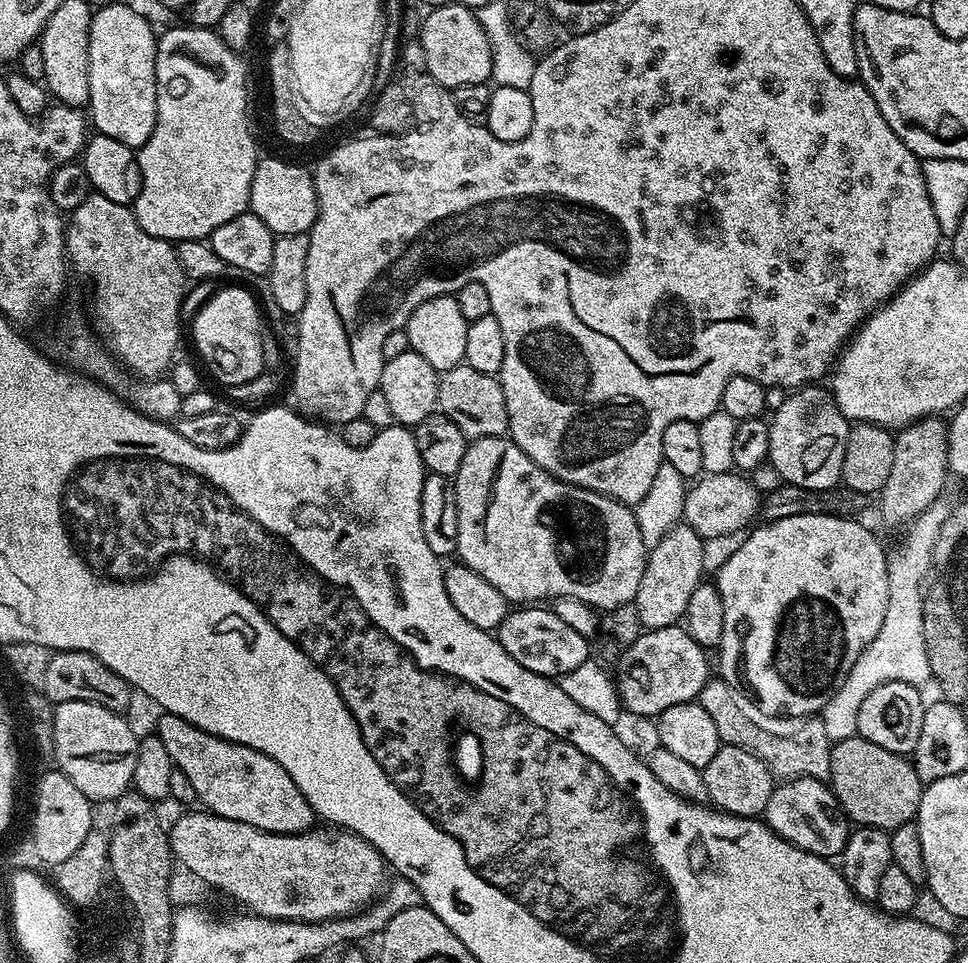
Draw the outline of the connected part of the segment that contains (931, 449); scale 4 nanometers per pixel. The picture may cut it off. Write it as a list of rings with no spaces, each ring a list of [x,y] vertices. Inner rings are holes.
[[[940,418],[916,420],[913,424],[899,429],[894,436],[894,462],[890,466],[890,478],[886,478],[886,486],[880,489],[880,512],[888,524],[907,525],[921,516],[932,503],[941,499],[944,483],[950,480],[948,471],[948,424]]]

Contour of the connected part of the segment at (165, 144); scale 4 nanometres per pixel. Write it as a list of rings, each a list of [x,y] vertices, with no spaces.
[[[172,28],[169,32],[161,31],[156,41],[156,125],[148,141],[138,150],[140,173],[142,174],[142,190],[138,194],[134,205],[136,221],[146,230],[146,234],[154,234],[163,240],[179,242],[181,240],[203,240],[211,237],[222,222],[230,222],[230,218],[240,216],[249,211],[250,186],[254,182],[254,170],[258,153],[256,153],[256,140],[248,129],[248,76],[244,73],[244,64],[240,61],[241,53],[235,48],[226,46],[220,37],[219,31],[211,28]]]

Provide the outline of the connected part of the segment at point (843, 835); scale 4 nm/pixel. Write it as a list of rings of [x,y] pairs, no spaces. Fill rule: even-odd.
[[[798,776],[777,783],[770,794],[770,802],[762,813],[762,819],[786,842],[825,858],[839,857],[844,851],[850,831],[850,821],[840,809],[831,787],[812,776]]]

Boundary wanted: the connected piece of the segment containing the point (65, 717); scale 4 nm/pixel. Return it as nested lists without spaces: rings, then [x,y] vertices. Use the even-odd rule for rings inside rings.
[[[62,702],[55,705],[53,711],[53,757],[54,764],[63,772],[82,794],[86,794],[93,802],[108,800],[115,802],[123,792],[132,788],[134,762],[138,759],[140,740],[136,732],[124,721],[125,717],[119,712],[106,710],[106,706],[98,706],[94,702]]]

